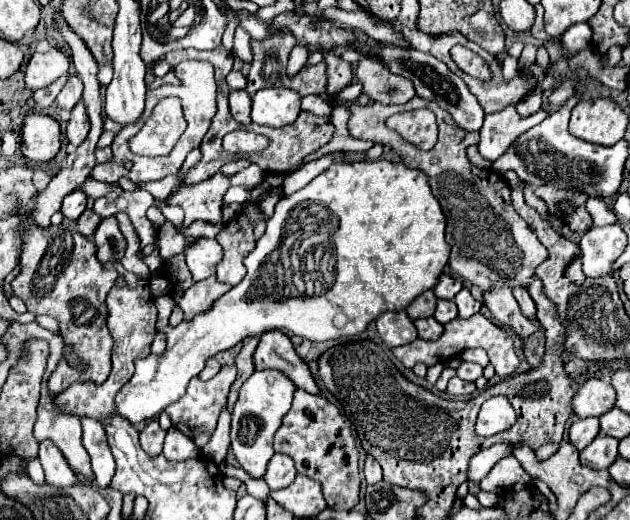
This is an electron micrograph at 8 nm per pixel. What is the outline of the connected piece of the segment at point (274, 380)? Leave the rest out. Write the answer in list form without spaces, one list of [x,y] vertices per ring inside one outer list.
[[[259,370],[255,372],[249,380],[243,382],[239,390],[239,398],[233,410],[233,420],[231,420],[231,450],[241,464],[241,468],[253,476],[261,478],[265,474],[267,462],[271,460],[273,452],[273,436],[281,426],[283,416],[291,408],[295,386],[293,382],[277,370]]]

